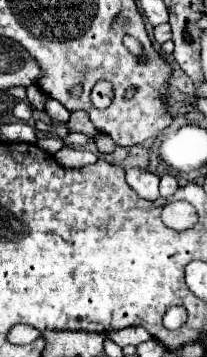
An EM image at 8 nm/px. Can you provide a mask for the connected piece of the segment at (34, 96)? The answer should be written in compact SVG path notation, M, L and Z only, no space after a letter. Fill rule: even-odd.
M32 85L32 87L28 87L26 89L26 99L28 99L28 103L34 107L34 109L40 109L40 111L44 111L44 105L46 105L46 93L40 89L40 87L36 87L36 85Z

